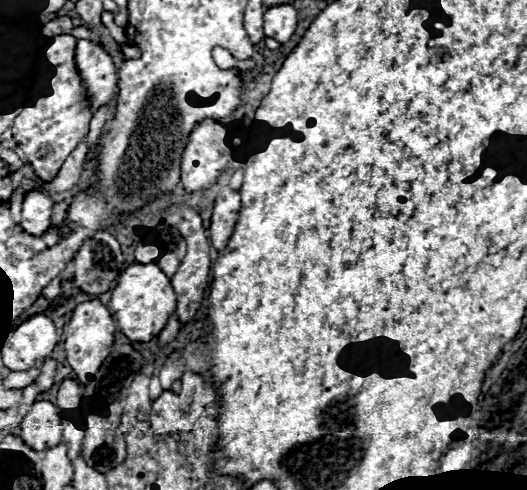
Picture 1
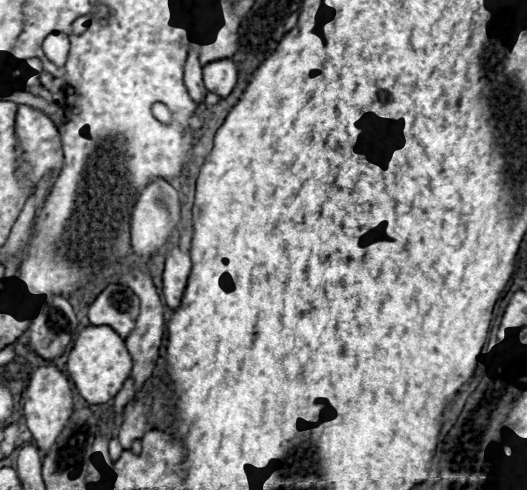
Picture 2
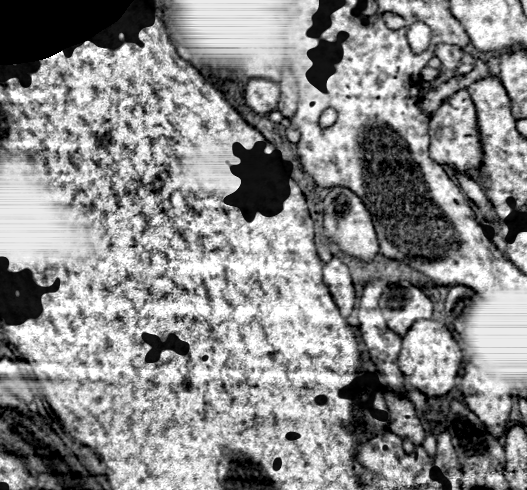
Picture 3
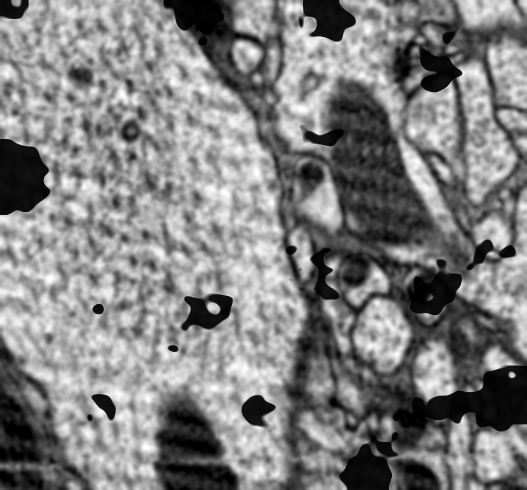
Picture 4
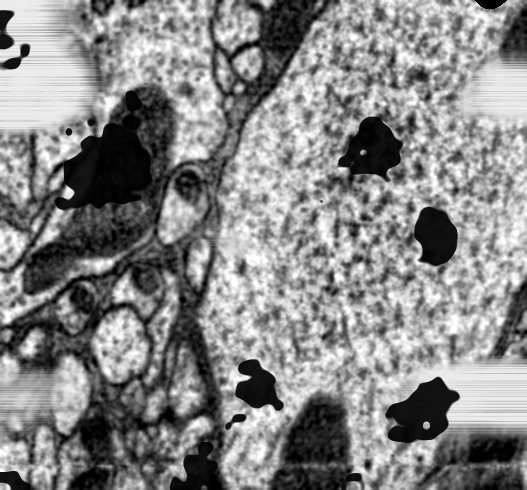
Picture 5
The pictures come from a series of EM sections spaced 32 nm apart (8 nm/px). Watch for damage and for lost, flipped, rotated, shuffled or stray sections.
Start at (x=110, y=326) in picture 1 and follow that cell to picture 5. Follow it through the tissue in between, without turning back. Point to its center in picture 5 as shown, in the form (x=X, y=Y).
(x=70, y=392)

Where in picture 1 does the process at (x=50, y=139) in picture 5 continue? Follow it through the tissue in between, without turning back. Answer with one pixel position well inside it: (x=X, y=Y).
(x=96, y=65)

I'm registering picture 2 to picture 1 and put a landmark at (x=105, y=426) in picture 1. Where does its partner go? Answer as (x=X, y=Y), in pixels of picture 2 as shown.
(x=68, y=489)

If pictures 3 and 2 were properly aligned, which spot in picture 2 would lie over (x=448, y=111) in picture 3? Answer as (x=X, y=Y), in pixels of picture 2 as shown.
(x=39, y=126)

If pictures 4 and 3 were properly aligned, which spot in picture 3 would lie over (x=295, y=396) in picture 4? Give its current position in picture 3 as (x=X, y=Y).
(x=350, y=430)

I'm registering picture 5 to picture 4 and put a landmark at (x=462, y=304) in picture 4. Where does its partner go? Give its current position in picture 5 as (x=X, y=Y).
(x=39, y=314)

